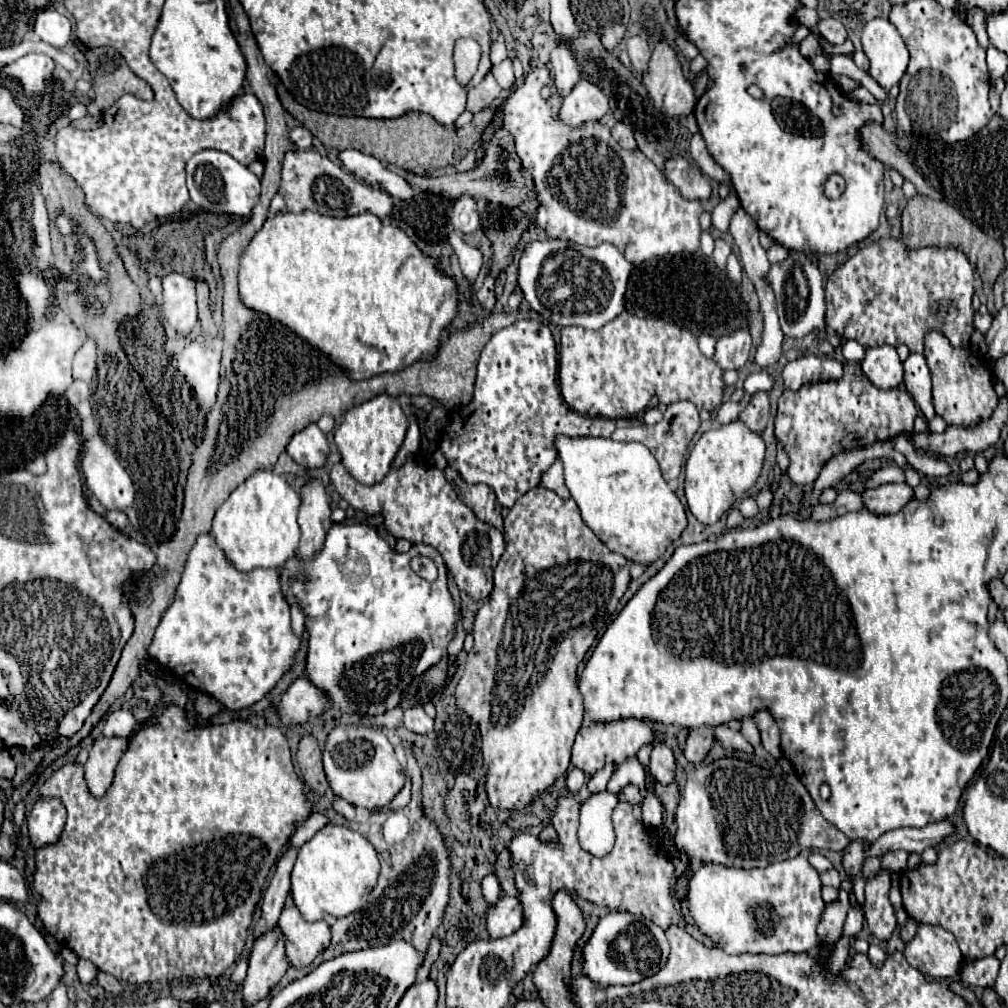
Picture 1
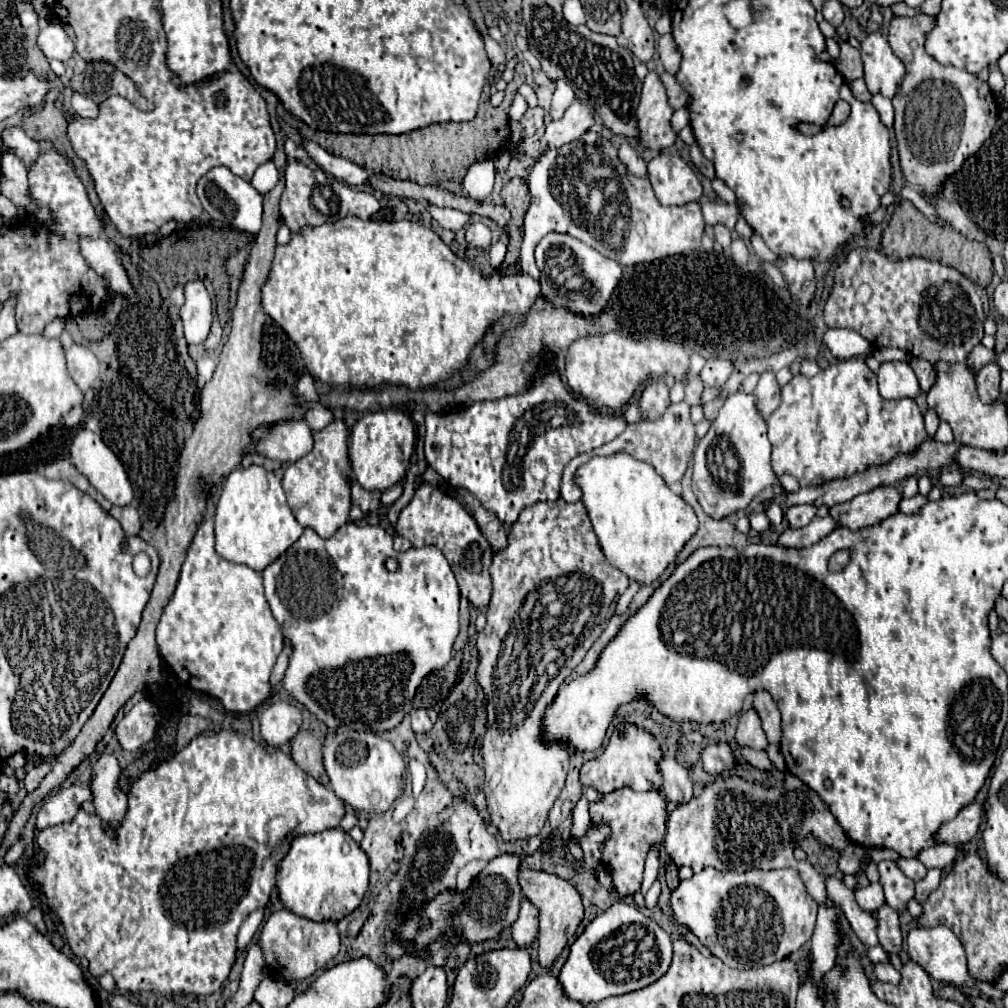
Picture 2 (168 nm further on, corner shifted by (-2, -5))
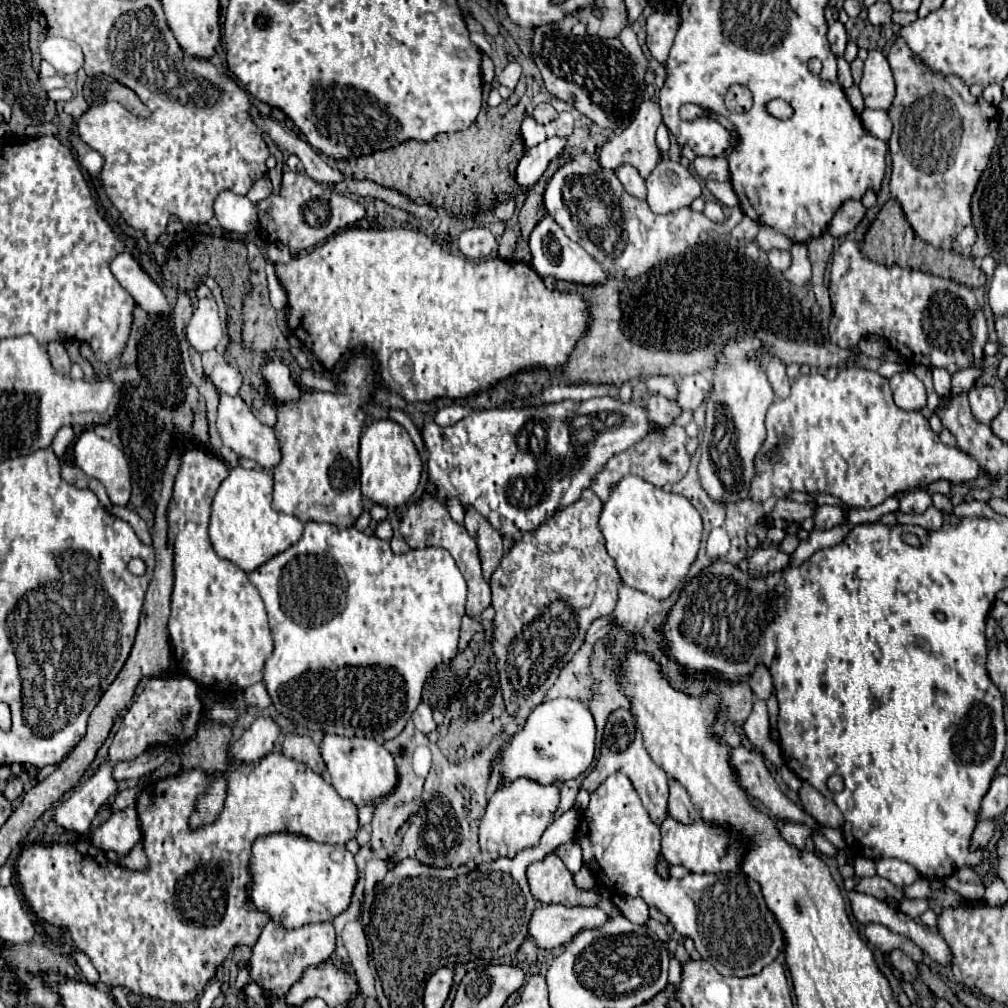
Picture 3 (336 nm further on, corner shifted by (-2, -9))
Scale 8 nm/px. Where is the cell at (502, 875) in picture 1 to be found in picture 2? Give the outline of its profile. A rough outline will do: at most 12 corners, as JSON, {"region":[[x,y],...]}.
{"region":[[520,870],[524,896],[540,910],[538,962],[552,966],[584,908],[564,878]]}

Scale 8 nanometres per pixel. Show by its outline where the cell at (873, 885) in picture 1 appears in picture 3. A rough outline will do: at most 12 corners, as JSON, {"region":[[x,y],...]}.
{"region":[[902,950],[890,952],[890,962],[912,982],[918,974],[916,962]]}

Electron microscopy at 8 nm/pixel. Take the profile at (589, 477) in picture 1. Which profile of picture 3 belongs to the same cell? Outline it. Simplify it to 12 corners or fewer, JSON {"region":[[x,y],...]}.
{"region":[[624,476],[600,532],[626,586],[668,598],[692,566],[702,518]]}

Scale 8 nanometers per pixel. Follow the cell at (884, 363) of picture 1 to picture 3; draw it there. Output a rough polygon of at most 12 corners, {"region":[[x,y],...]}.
{"region":[[914,372],[890,378],[894,402],[904,410],[926,406],[926,388]]}

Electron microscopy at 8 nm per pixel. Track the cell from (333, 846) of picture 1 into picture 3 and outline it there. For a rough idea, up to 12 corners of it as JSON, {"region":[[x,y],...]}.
{"region":[[280,832],[252,846],[250,908],[284,928],[332,922],[354,854]]}

